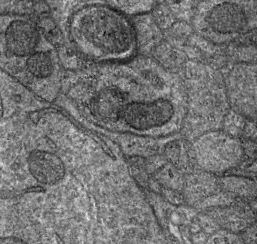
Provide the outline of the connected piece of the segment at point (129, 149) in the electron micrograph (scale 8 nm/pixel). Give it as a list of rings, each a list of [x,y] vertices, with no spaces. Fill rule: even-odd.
[[[98,126],[97,134],[102,134],[119,145],[125,158],[141,157],[162,154],[164,148],[170,142],[181,139],[179,132],[163,137],[138,136],[131,133],[111,132]]]

